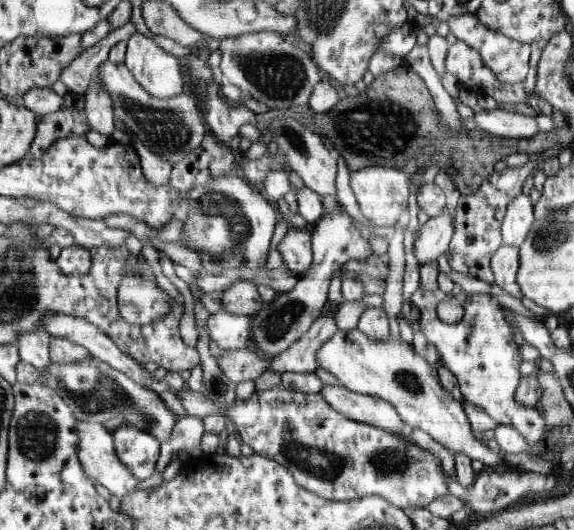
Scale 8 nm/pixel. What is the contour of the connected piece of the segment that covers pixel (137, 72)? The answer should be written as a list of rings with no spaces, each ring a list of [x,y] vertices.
[[[139,33],[128,40],[124,64],[140,86],[157,99],[175,97],[185,87],[179,61]]]

